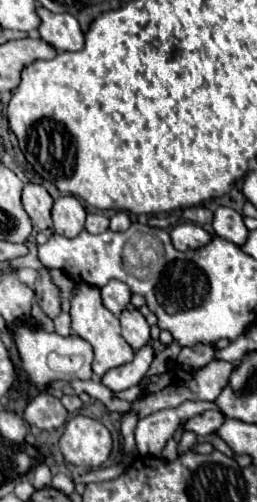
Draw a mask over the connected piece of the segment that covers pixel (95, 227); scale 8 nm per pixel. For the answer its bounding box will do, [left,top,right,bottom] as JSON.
[86,213,108,233]

